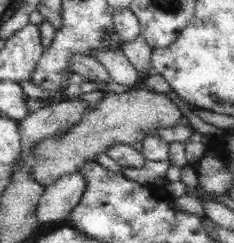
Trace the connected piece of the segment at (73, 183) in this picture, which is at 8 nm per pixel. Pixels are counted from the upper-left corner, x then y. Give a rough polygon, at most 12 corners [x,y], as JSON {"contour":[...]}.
{"contour":[[78,170],[47,186],[38,226],[67,218],[80,202],[85,179]]}

